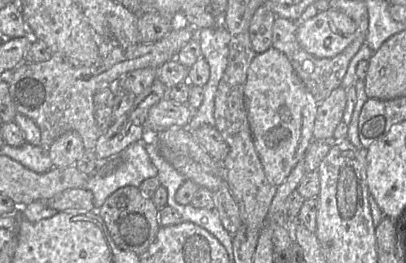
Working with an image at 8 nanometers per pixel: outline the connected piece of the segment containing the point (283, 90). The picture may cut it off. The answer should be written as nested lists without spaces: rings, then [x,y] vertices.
[[[274,47],[256,54],[253,58],[247,72],[244,98],[254,147],[264,174],[271,185],[278,187],[303,158],[313,140],[313,127],[319,104],[299,79],[286,55]]]

